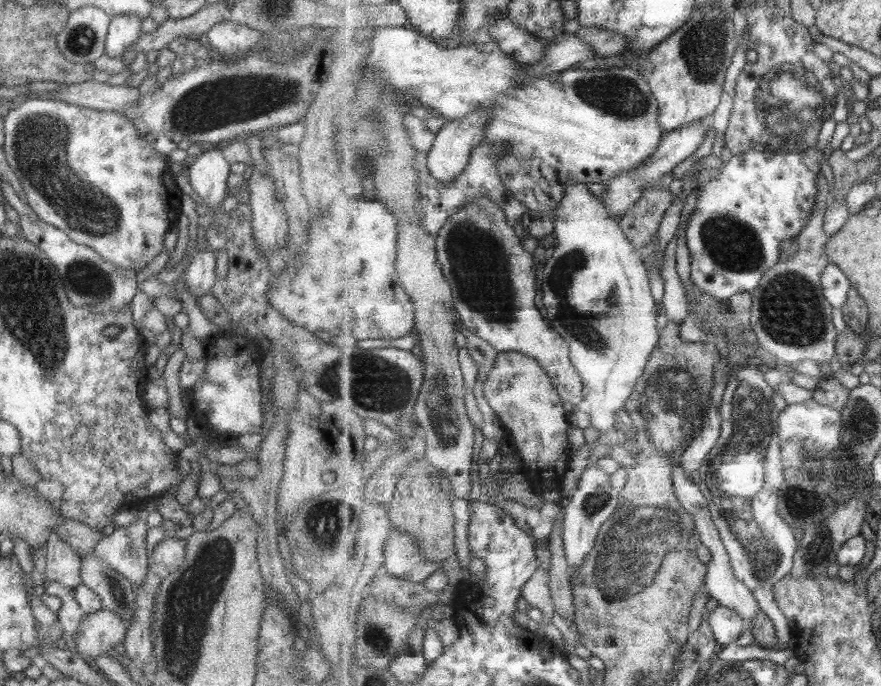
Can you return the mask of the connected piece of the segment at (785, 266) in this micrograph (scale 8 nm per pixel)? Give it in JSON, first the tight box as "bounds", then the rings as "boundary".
{"bounds":[751,177,837,367],"boundary":[[[817,177],[820,194],[812,208],[812,218],[803,232],[796,238],[798,253],[782,261],[765,273],[760,285],[751,293],[751,328],[759,345],[771,354],[777,362],[794,367],[801,360],[811,359],[818,365],[831,362],[835,356],[837,329],[833,326],[834,306],[825,298],[822,274],[829,262],[827,246],[830,238],[824,230],[826,210],[831,200],[831,188],[827,178]]]}

